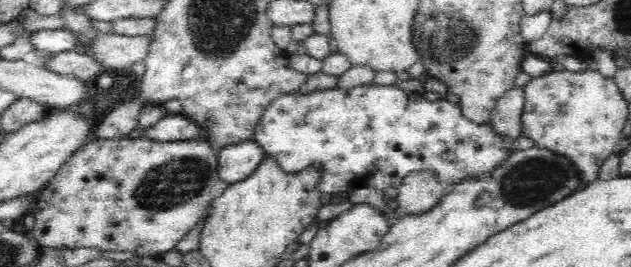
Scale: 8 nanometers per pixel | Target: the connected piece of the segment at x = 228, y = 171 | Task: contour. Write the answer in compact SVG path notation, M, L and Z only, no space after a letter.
M254 140L242 141L218 151L217 165L221 184L234 184L251 176L267 152Z

